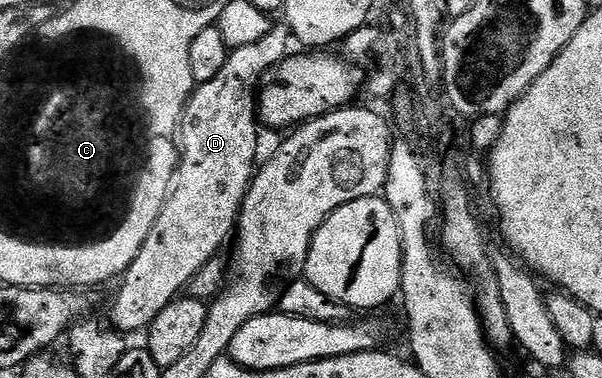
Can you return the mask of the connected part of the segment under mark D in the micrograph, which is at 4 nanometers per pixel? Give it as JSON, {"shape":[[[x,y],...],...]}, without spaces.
{"shape":[[[277,25],[270,26],[269,32],[263,37],[259,37],[259,41],[255,41],[253,45],[243,45],[242,47],[234,47],[230,50],[227,65],[223,65],[223,69],[219,69],[219,73],[215,73],[215,77],[211,77],[211,81],[200,84],[194,90],[185,109],[184,118],[186,120],[193,119],[193,124],[185,131],[185,147],[179,151],[179,166],[176,173],[176,179],[173,190],[169,192],[169,197],[165,201],[165,207],[159,213],[159,217],[155,221],[155,225],[151,225],[151,233],[147,233],[147,241],[143,241],[143,245],[139,249],[139,253],[135,257],[135,261],[131,261],[131,265],[125,271],[123,278],[120,280],[121,288],[117,291],[117,300],[113,303],[113,319],[116,330],[122,333],[130,333],[129,331],[144,332],[149,324],[155,321],[155,317],[159,317],[159,313],[163,313],[163,309],[167,309],[167,305],[171,305],[173,299],[178,298],[192,283],[193,279],[203,269],[203,265],[207,265],[211,260],[218,258],[221,246],[225,243],[225,238],[234,234],[237,226],[237,217],[241,213],[241,206],[245,200],[245,194],[249,192],[249,184],[253,182],[255,168],[258,166],[257,159],[257,127],[259,128],[259,92],[263,86],[263,80],[272,72],[279,64],[288,59],[295,51],[295,38],[293,32],[288,26]]]}

